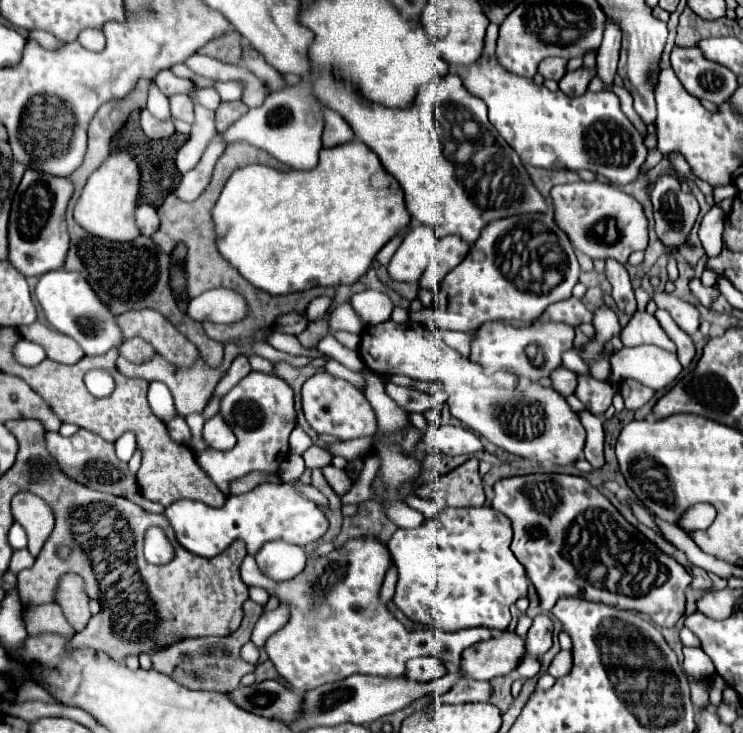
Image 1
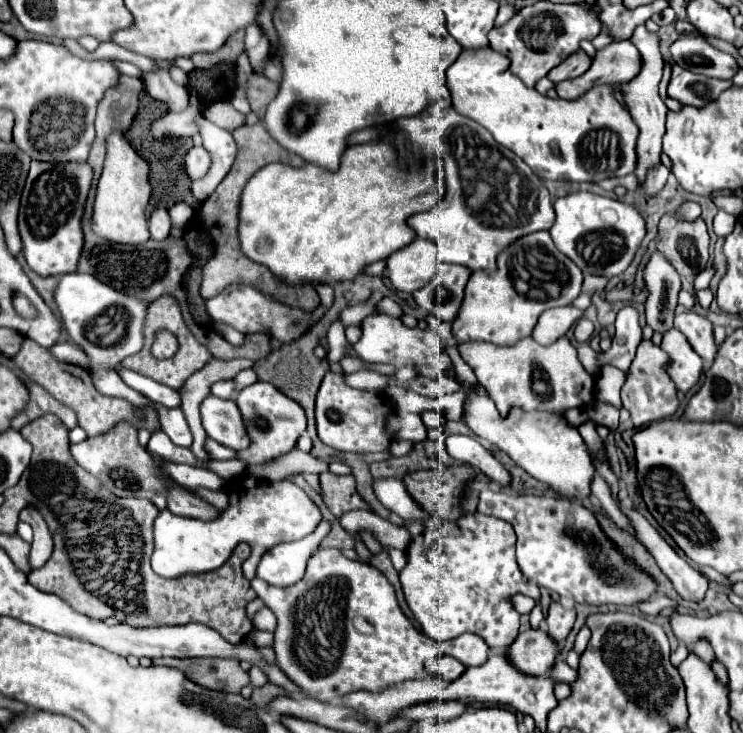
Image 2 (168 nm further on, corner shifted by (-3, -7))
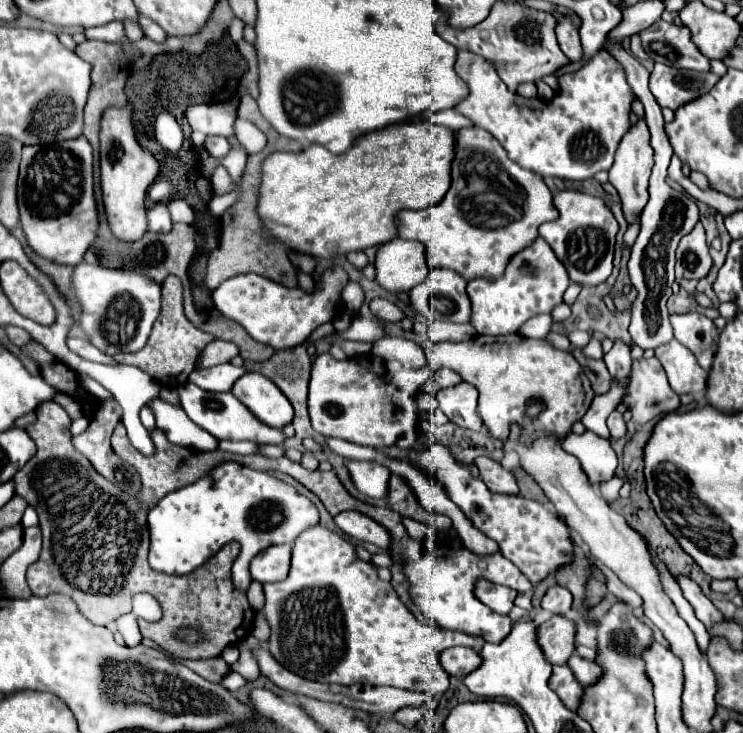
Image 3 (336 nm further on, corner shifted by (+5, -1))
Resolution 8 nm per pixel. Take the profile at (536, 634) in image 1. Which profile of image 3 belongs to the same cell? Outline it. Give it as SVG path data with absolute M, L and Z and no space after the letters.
M559 585L547 589L541 607L553 615L569 615L571 611L571 593Z

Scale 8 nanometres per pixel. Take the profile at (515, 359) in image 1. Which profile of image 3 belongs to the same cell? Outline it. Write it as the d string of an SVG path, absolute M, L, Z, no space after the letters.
M519 333L507 337L477 335L461 343L437 345L437 361L477 387L479 417L495 439L509 435L509 423L523 425L529 435L557 435L563 439L593 399L575 357L569 351L555 349L547 339L529 339Z

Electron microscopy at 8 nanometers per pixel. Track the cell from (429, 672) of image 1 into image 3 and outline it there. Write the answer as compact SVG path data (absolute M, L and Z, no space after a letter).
M451 647L445 649L439 657L443 671L447 671L447 675L451 677L465 677L469 675L469 671L479 667L479 653L467 647Z

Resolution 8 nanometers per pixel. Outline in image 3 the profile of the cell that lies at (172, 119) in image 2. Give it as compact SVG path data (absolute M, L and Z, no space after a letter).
M191 105L185 111L185 119L193 131L201 131L205 135L233 135L233 121L237 111L227 105Z

